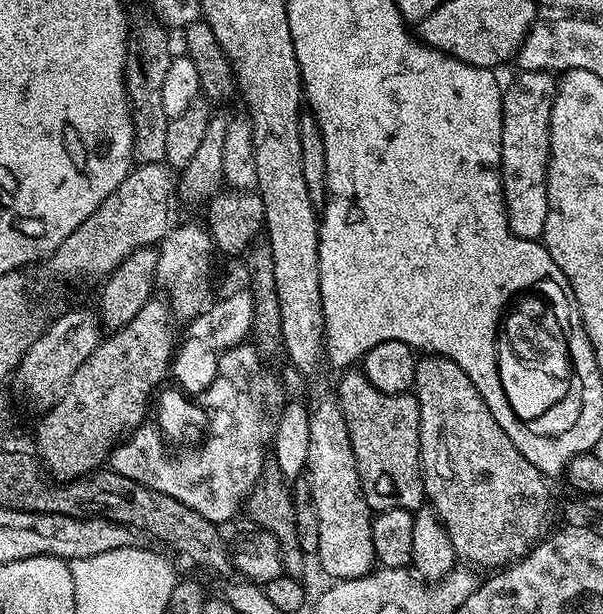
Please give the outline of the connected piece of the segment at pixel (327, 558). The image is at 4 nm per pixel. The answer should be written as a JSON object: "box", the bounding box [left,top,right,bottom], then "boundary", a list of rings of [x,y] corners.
{"box":[306,393,376,581],"boundary":[[[328,393],[328,395],[316,395],[312,399],[312,407],[310,403],[310,410],[306,415],[306,422],[310,425],[310,453],[308,454],[308,465],[306,468],[306,474],[310,481],[310,489],[312,490],[312,500],[314,501],[314,509],[318,509],[318,549],[315,553],[315,558],[320,559],[320,567],[329,575],[329,580],[339,581],[341,579],[357,579],[363,575],[367,575],[369,571],[373,570],[376,563],[376,554],[374,553],[374,541],[372,540],[372,520],[374,518],[374,512],[371,507],[368,506],[366,500],[364,500],[364,494],[360,488],[360,478],[358,477],[358,469],[356,468],[356,462],[354,461],[354,453],[352,452],[352,446],[350,445],[350,433],[346,429],[346,421],[344,420],[344,414],[340,408],[340,404],[335,394]]]}

